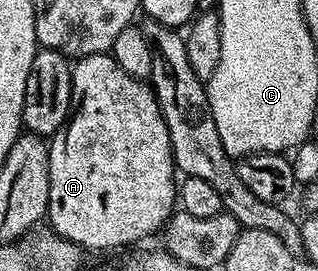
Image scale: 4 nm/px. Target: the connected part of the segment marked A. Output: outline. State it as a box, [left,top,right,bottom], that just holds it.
[47,52,178,249]

